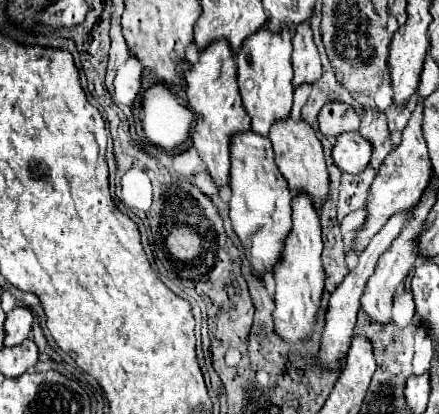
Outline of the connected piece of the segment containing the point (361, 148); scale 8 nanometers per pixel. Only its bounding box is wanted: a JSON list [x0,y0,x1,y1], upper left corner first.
[332,132,372,174]

